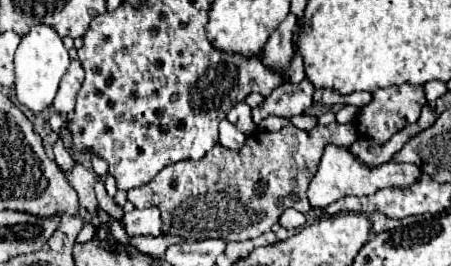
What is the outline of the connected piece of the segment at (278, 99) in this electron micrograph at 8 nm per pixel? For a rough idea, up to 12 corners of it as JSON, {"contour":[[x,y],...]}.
{"contour":[[283,83],[253,109],[259,125],[265,117],[303,115],[313,103],[313,85]]}

